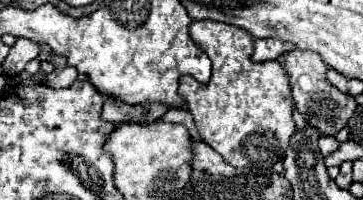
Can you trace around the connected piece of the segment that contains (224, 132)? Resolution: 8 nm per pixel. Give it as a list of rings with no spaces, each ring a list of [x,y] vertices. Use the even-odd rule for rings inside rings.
[[[193,21],[189,27],[191,39],[209,55],[213,61],[213,75],[207,85],[201,85],[193,77],[181,77],[179,79],[179,95],[185,101],[185,107],[191,111],[195,119],[195,127],[201,135],[201,139],[211,145],[215,151],[221,153],[221,157],[233,165],[233,167],[251,167],[251,165],[263,165],[265,169],[281,161],[289,137],[295,133],[295,123],[291,119],[293,109],[293,97],[289,89],[287,75],[283,67],[277,61],[263,61],[255,63],[251,61],[251,49],[253,49],[253,37],[235,25],[217,23],[217,21]]]

